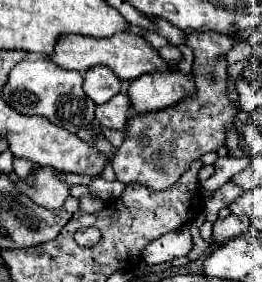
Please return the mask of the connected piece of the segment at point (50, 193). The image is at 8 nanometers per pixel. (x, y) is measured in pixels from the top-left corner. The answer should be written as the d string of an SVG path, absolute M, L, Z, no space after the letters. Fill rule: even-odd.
M51 167L35 169L35 187L27 187L23 183L17 189L25 191L37 205L45 205L47 209L63 207L65 199L69 197L69 185L57 177L57 171Z

